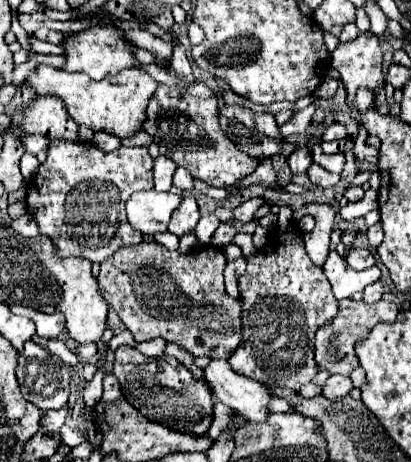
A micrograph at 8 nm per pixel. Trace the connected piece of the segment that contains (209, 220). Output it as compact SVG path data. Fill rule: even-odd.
M204 215L204 217L198 221L196 229L194 229L198 241L204 243L204 245L208 245L208 243L210 243L210 237L212 237L212 233L218 229L218 225L220 225L220 219L218 219L216 215Z

